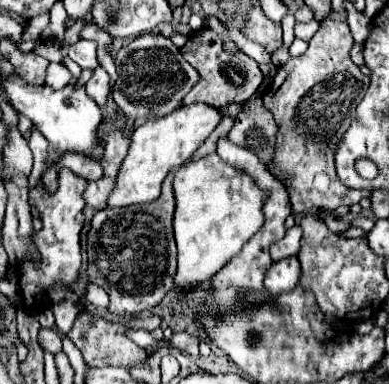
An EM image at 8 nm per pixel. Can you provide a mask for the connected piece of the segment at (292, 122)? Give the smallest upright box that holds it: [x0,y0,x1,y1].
[263,19,369,213]

